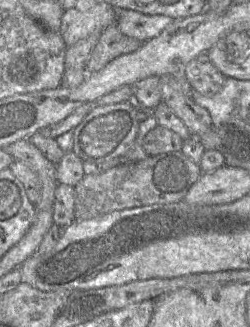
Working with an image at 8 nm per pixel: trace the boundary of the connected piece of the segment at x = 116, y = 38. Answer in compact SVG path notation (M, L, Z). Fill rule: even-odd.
M114 23L102 32L89 57L86 71L98 72L115 58L138 50L142 44L139 40L122 34Z

